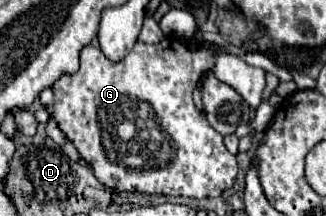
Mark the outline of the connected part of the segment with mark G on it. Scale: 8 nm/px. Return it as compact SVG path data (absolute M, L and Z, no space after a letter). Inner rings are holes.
M165 37L155 45L135 43L133 51L121 61L111 63L99 47L87 45L81 51L81 67L69 77L53 83L53 117L61 131L75 143L77 151L87 159L99 183L113 191L161 193L181 197L219 197L237 177L237 157L227 151L223 135L219 135L205 119L203 111L193 105L193 89L199 79L211 71L215 53L211 49L191 49L185 43ZM117 137L125 143L113 143Z

